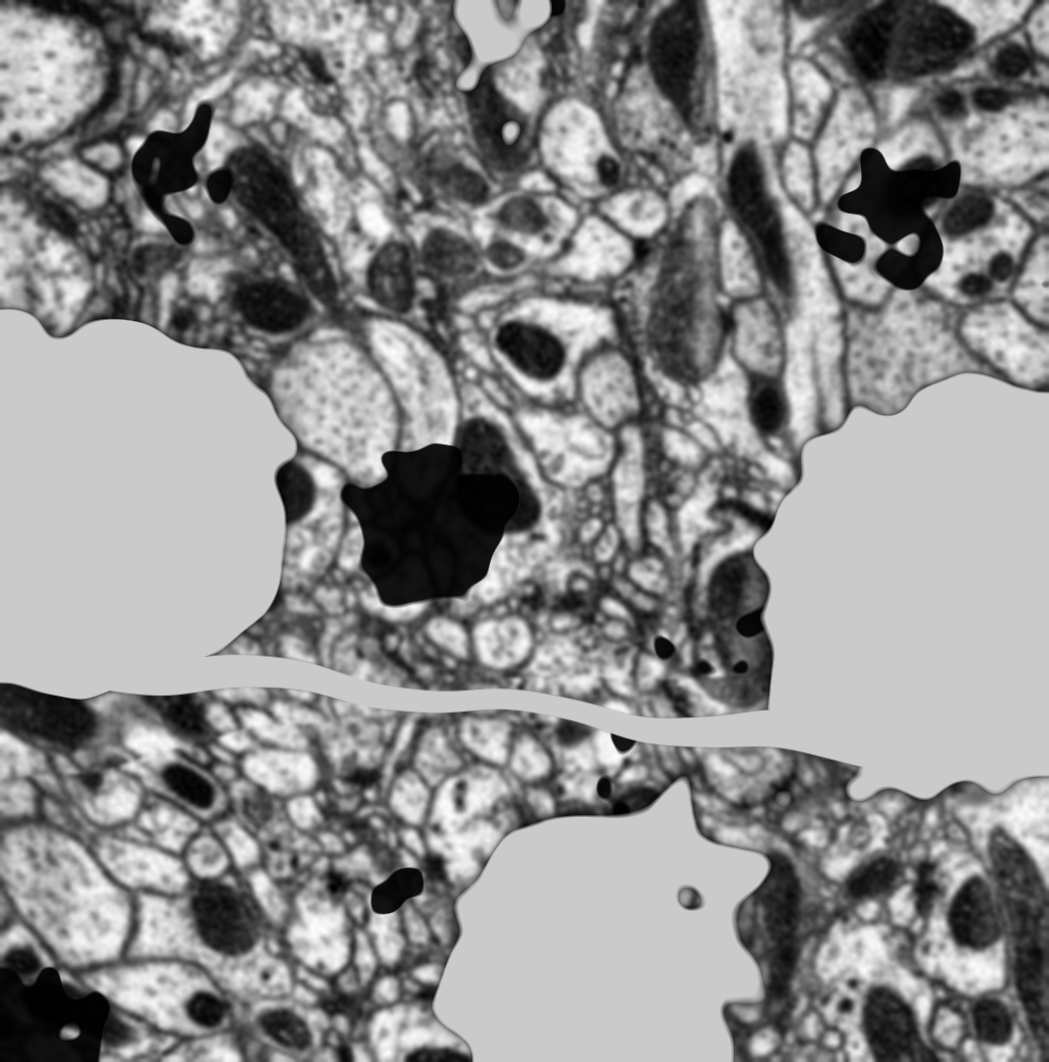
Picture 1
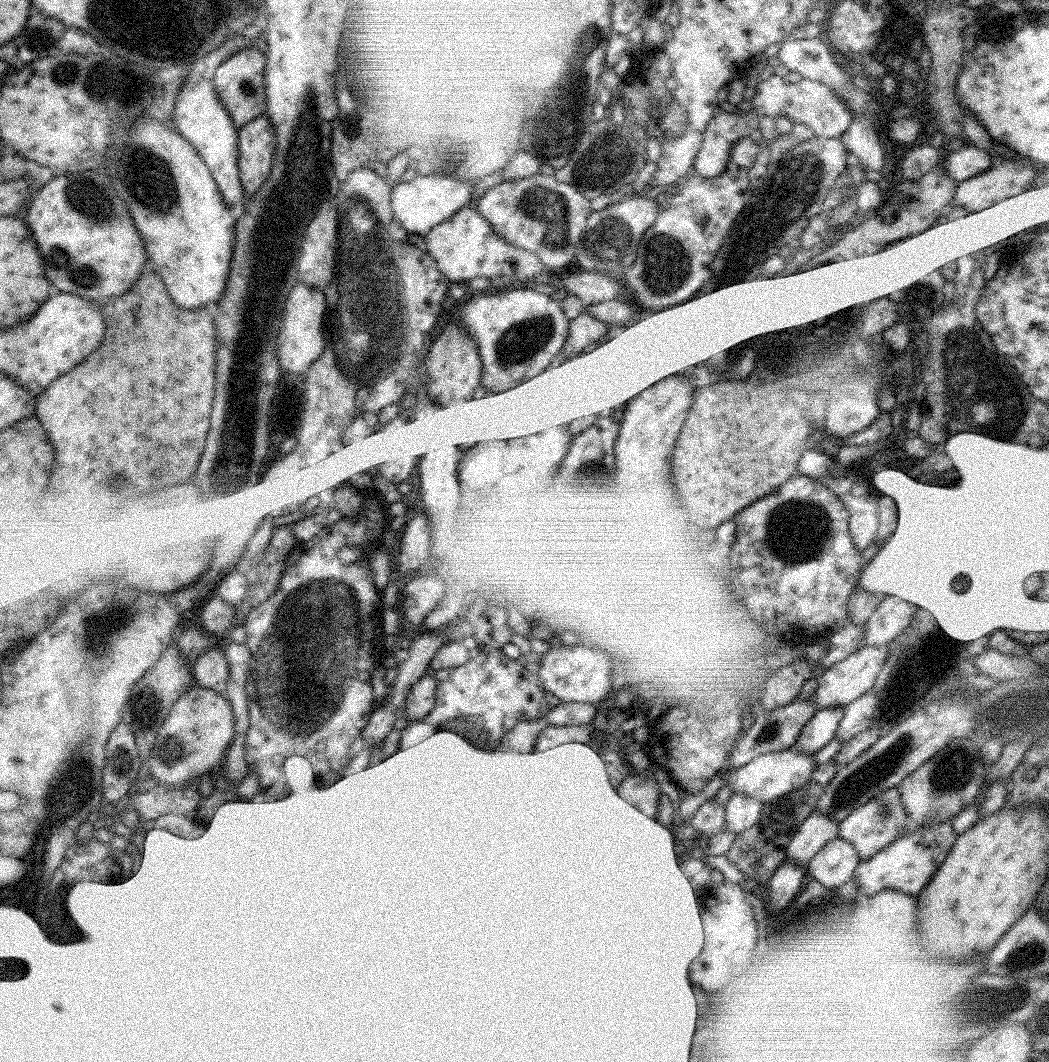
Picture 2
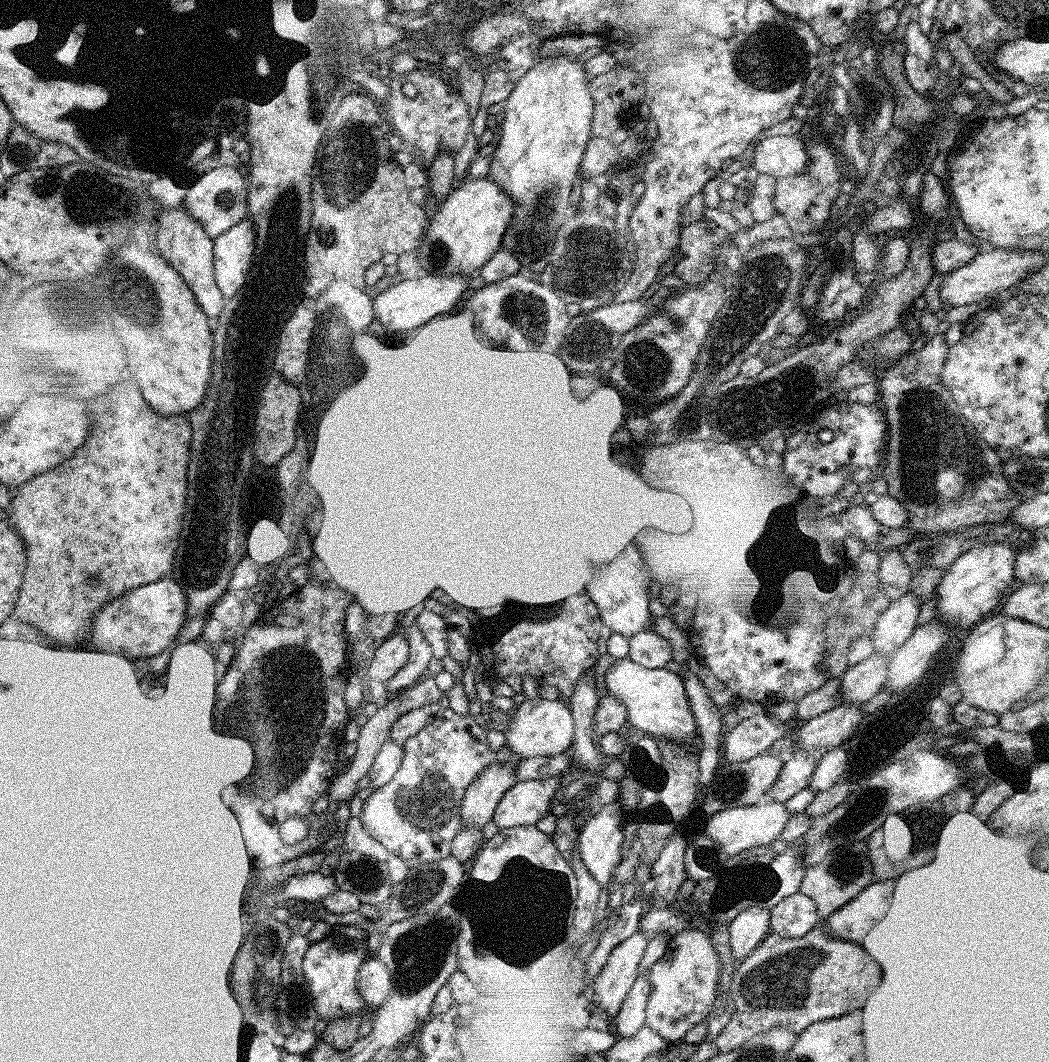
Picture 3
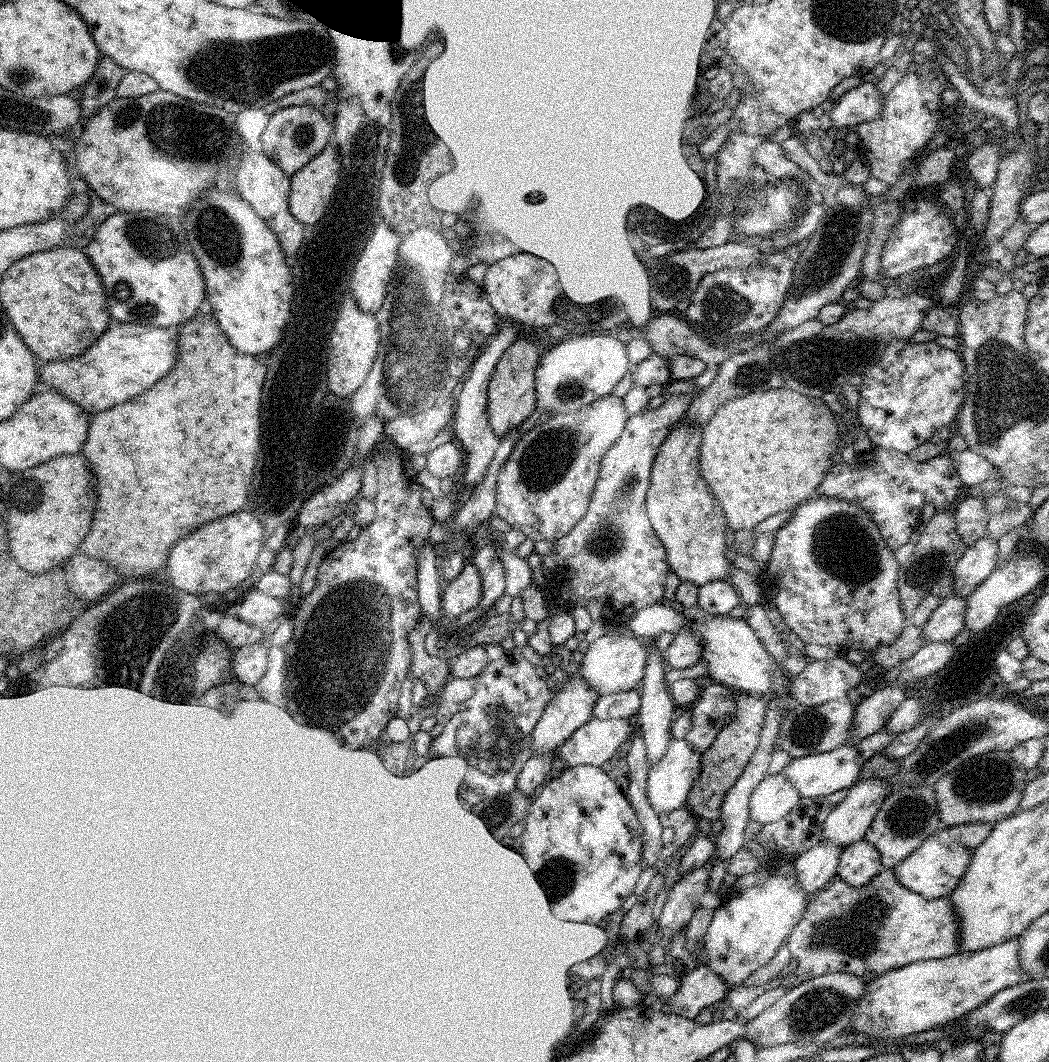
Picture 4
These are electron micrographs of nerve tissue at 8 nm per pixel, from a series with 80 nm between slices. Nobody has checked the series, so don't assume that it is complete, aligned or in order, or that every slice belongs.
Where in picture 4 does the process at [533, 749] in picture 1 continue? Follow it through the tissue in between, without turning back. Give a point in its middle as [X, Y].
[575, 706]

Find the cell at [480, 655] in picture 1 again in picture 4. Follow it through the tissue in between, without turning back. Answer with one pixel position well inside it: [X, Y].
[614, 664]

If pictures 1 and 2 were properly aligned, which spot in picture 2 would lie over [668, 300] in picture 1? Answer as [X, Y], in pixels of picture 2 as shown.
[391, 296]

